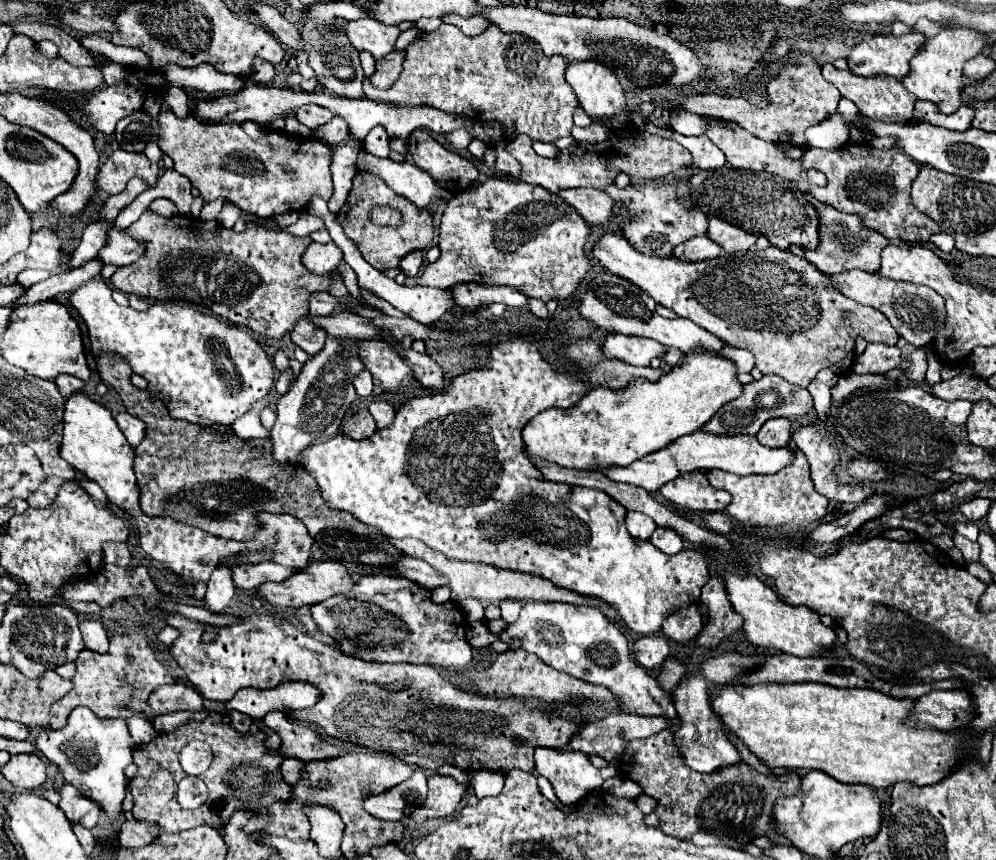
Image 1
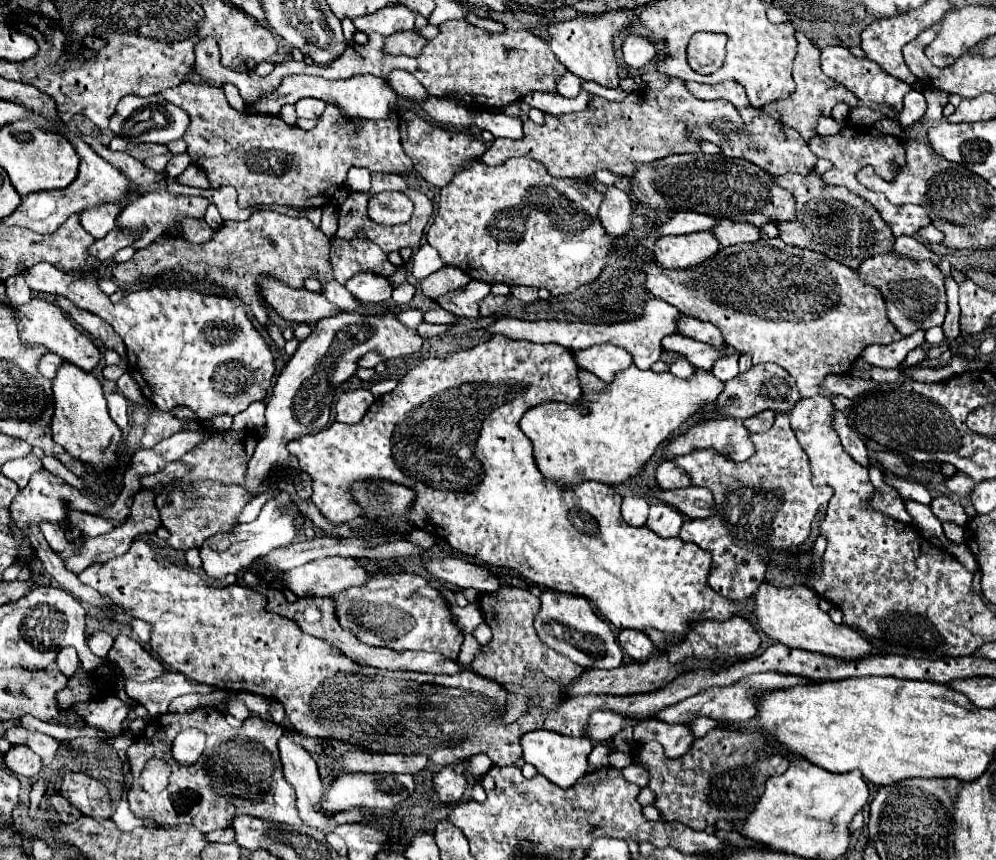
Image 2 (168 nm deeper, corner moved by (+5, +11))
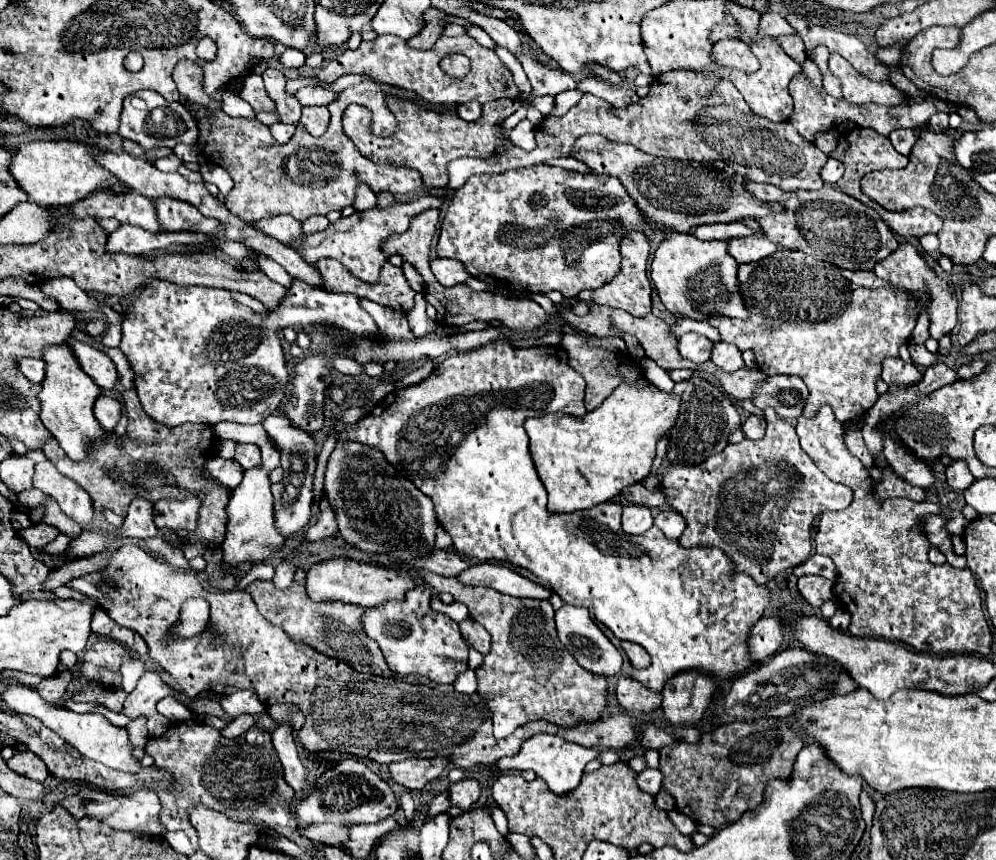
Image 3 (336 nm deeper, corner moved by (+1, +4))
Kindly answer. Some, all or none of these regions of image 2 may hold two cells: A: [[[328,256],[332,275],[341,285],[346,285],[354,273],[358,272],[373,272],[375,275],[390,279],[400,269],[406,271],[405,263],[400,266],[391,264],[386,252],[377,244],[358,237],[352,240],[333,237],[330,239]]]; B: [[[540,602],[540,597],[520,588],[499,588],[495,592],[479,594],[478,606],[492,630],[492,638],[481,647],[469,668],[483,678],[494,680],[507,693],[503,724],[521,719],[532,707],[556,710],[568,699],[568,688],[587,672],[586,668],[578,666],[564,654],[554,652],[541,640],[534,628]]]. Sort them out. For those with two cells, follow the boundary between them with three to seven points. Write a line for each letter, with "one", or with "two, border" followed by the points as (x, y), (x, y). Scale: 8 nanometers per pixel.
A: one
B: one

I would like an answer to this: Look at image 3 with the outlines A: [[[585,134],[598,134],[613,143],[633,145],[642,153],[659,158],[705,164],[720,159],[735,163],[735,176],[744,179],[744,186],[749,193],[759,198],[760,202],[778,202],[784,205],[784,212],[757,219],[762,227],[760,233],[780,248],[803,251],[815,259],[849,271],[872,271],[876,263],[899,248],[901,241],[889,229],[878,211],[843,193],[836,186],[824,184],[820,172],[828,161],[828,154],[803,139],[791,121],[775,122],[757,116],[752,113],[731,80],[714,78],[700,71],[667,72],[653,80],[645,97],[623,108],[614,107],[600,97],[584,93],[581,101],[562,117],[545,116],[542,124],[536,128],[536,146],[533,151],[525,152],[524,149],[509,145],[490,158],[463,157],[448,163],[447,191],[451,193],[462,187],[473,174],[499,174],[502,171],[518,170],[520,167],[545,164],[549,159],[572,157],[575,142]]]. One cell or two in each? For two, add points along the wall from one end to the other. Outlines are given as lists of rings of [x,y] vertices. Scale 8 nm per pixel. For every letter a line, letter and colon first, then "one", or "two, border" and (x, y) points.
A: two, border (744, 180), (770, 183), (785, 190), (817, 189), (824, 184)

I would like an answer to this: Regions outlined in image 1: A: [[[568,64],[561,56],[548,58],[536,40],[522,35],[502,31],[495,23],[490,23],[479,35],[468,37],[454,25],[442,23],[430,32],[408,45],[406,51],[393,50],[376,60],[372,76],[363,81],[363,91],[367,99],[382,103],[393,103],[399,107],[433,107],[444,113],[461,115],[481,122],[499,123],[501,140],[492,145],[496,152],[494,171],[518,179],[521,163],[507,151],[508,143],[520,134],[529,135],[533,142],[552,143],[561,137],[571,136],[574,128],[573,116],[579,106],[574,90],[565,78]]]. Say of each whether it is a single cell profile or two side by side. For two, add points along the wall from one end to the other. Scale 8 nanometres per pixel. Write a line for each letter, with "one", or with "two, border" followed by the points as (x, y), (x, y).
A: two, border (406, 51), (402, 68), (390, 88), (380, 89), (374, 86), (369, 78)

